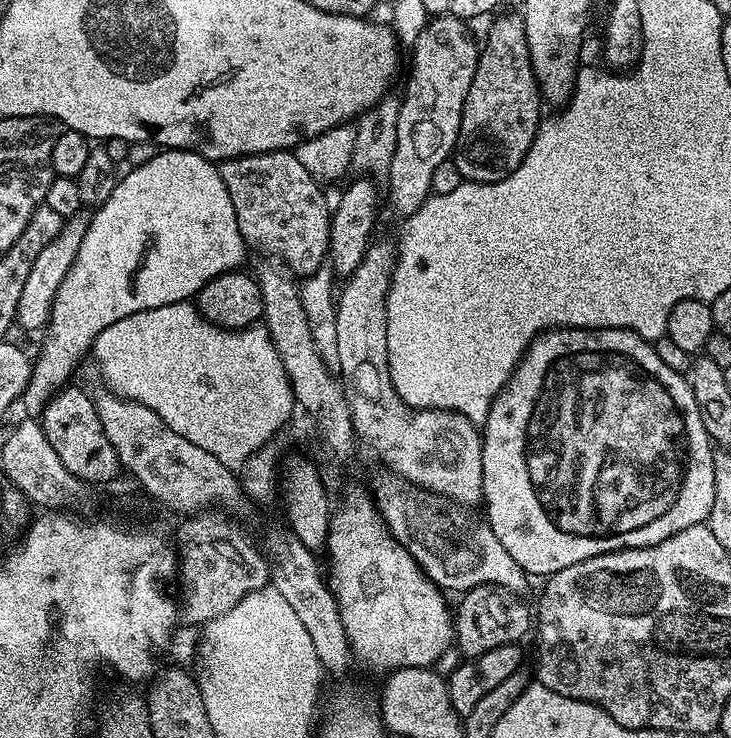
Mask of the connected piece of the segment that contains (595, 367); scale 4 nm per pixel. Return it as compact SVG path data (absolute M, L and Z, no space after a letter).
M550 328L525 350L520 365L490 406L490 414L482 425L482 504L488 507L486 519L494 534L498 534L498 542L506 546L510 558L529 577L547 578L558 570L566 570L566 566L607 552L661 544L666 538L707 521L710 502L714 502L714 445L706 434L706 426L702 426L702 414L698 414L698 402L694 402L687 379L681 373L679 376L652 348L655 347L649 341L625 328Z

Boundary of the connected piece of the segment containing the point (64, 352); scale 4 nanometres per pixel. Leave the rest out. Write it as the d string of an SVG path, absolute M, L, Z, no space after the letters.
M160 150L157 151L154 158L150 158L150 162L129 167L127 170L129 172L125 176L123 173L117 179L114 194L110 194L110 198L106 198L106 202L91 213L92 221L86 230L86 238L82 238L82 246L78 246L78 258L74 258L74 266L70 266L70 270L66 270L66 278L62 278L62 286L58 286L58 294L54 298L52 307L52 319L48 321L46 331L43 333L43 336L45 335L44 345L41 346L40 353L34 356L30 382L22 397L22 405L24 404L25 410L28 411L25 413L29 417L39 417L51 396L71 381L68 379L75 374L80 359L87 352L89 355L93 351L98 334L102 334L102 330L106 330L106 326L114 326L114 322L118 322L130 314L138 314L142 310L154 310L158 306L170 306L191 301L211 279L218 278L219 275L227 272L237 271L243 265L240 263L244 260L246 241L244 235L238 230L238 218L234 214L234 202L230 202L230 193L226 191L226 182L222 182L220 169L213 161L199 156L197 152Z

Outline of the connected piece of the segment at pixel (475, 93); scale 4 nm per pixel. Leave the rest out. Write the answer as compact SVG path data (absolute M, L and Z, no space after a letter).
M497 15L488 28L488 37L482 40L478 66L474 74L474 82L470 82L470 90L466 94L466 102L462 106L462 122L458 130L458 138L454 149L454 166L461 177L472 184L489 184L506 178L526 158L537 132L542 127L540 116L540 85L532 69L530 46L526 42L523 15Z

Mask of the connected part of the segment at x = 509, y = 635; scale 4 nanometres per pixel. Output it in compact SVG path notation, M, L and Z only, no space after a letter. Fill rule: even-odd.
M479 584L469 592L459 597L460 605L454 608L454 648L461 657L471 658L478 654L486 654L486 650L494 650L494 646L507 644L520 644L523 636L528 632L528 623L534 616L528 613L528 608L523 604L521 597L515 592L503 591L491 584Z

